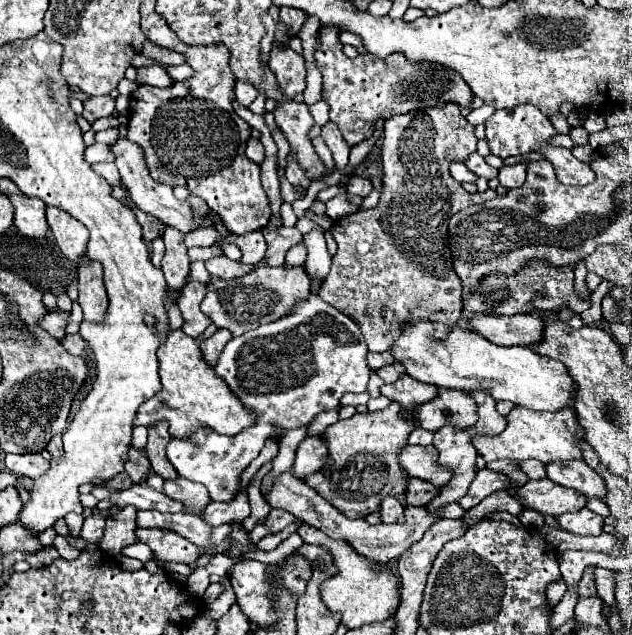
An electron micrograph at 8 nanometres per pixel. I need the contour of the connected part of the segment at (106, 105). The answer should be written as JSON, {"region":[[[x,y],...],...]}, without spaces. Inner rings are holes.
{"region":[[[89,96],[85,102],[83,102],[83,118],[93,122],[97,118],[103,118],[103,116],[111,116],[115,112],[115,98],[113,96]]]}

